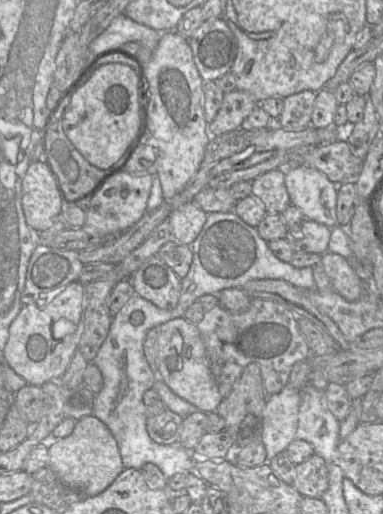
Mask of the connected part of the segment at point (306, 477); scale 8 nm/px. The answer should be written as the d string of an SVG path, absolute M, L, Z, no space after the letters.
M314 454L297 465L292 486L303 497L321 498L329 486L329 472L325 460Z

